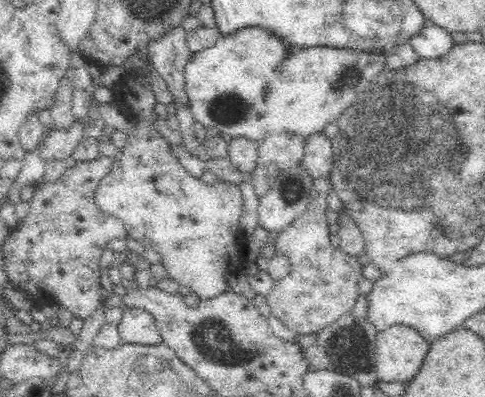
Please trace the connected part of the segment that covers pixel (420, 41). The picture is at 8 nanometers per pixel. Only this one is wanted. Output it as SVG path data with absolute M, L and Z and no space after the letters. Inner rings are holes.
M427 22L421 31L410 37L411 42L423 58L437 58L453 47L451 32L435 22Z

